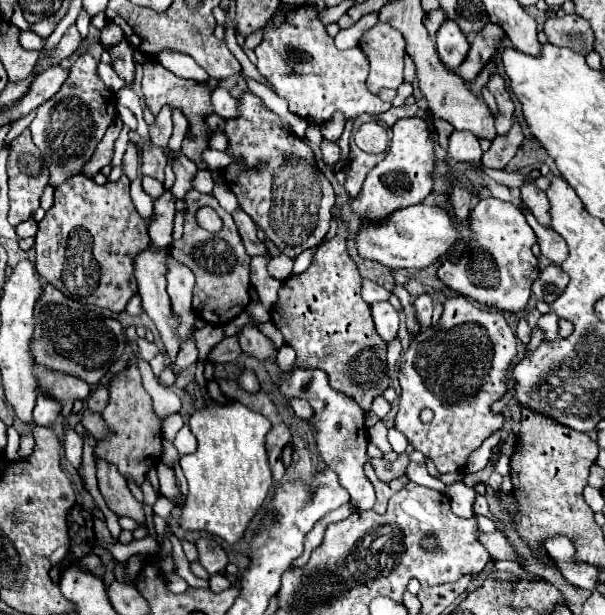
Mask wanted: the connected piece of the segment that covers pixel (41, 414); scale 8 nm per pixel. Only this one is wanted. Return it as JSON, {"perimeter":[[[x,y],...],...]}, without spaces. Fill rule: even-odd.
{"perimeter":[[[38,396],[34,412],[32,412],[34,424],[50,426],[58,418],[58,414],[60,414],[60,404],[56,404],[56,400],[52,400],[48,396]]]}

